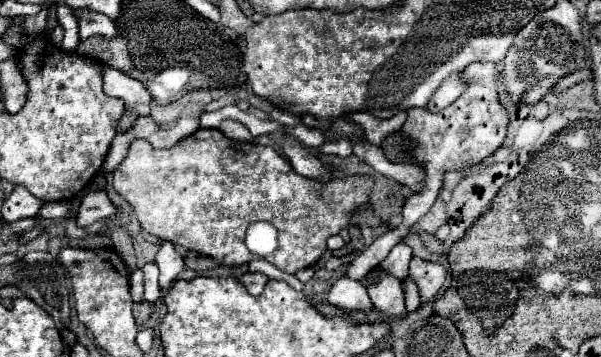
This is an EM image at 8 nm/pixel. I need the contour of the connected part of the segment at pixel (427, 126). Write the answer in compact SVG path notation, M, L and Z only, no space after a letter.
M492 61L470 63L462 71L462 81L466 81L466 91L450 107L432 113L428 109L408 109L408 117L400 129L402 141L410 147L410 157L424 165L428 173L464 171L482 163L490 157L504 141L510 113L500 103L498 81L500 71Z

